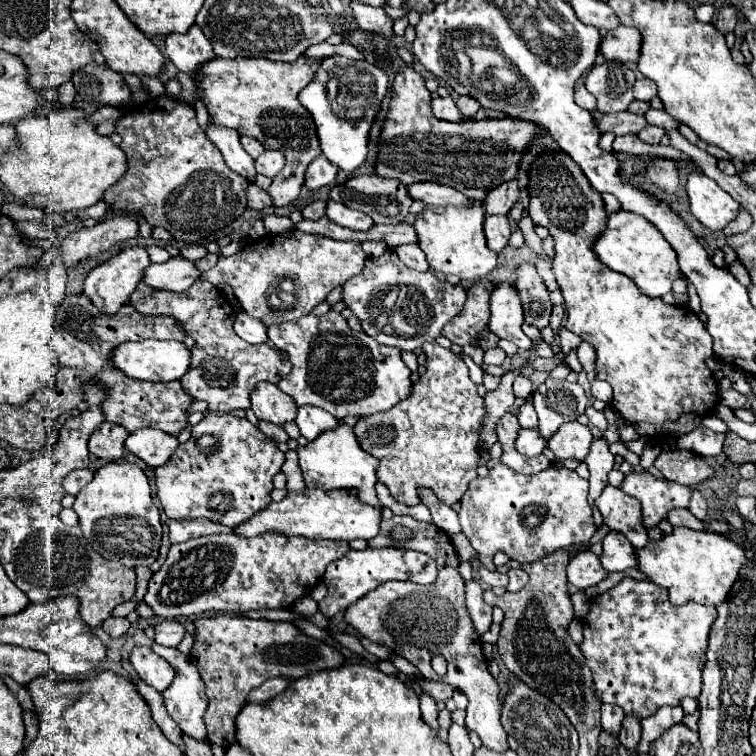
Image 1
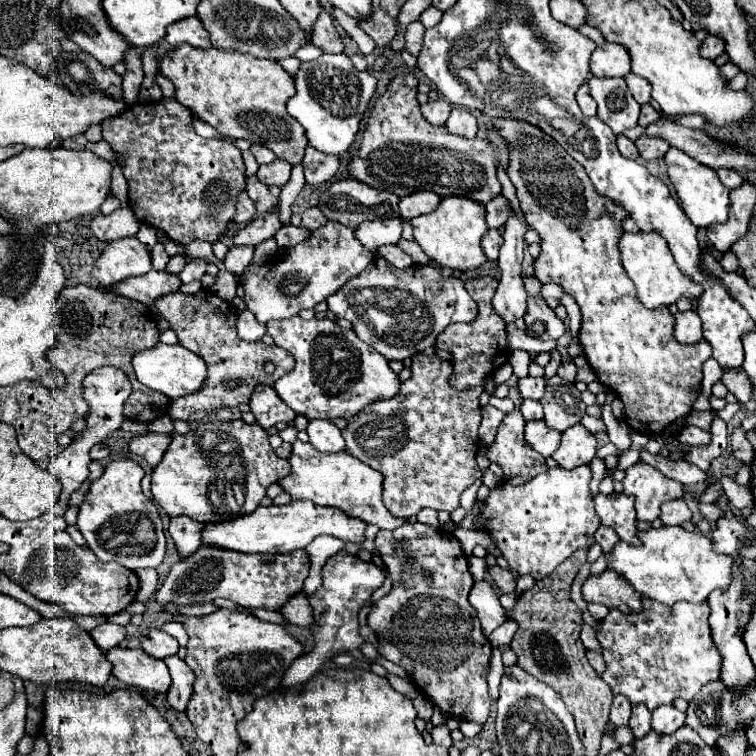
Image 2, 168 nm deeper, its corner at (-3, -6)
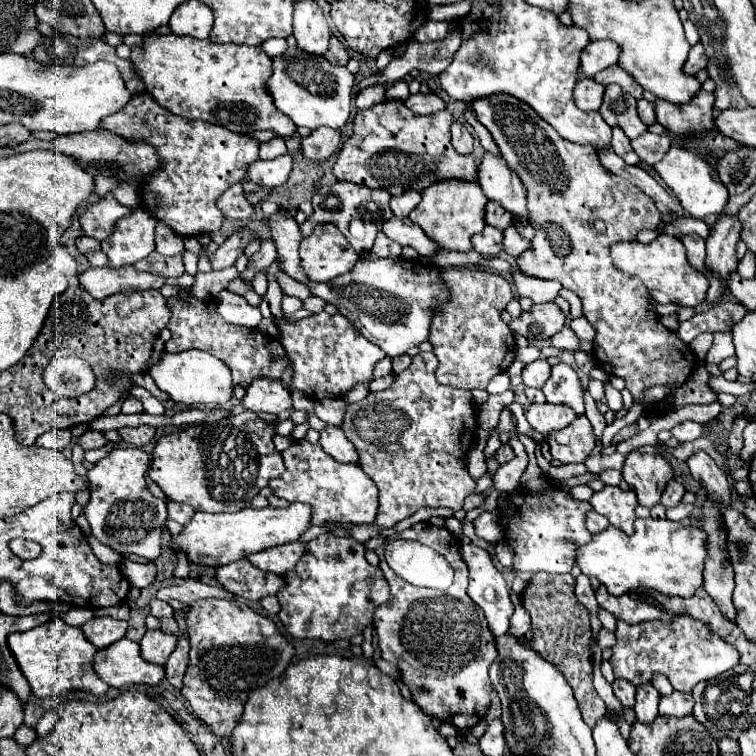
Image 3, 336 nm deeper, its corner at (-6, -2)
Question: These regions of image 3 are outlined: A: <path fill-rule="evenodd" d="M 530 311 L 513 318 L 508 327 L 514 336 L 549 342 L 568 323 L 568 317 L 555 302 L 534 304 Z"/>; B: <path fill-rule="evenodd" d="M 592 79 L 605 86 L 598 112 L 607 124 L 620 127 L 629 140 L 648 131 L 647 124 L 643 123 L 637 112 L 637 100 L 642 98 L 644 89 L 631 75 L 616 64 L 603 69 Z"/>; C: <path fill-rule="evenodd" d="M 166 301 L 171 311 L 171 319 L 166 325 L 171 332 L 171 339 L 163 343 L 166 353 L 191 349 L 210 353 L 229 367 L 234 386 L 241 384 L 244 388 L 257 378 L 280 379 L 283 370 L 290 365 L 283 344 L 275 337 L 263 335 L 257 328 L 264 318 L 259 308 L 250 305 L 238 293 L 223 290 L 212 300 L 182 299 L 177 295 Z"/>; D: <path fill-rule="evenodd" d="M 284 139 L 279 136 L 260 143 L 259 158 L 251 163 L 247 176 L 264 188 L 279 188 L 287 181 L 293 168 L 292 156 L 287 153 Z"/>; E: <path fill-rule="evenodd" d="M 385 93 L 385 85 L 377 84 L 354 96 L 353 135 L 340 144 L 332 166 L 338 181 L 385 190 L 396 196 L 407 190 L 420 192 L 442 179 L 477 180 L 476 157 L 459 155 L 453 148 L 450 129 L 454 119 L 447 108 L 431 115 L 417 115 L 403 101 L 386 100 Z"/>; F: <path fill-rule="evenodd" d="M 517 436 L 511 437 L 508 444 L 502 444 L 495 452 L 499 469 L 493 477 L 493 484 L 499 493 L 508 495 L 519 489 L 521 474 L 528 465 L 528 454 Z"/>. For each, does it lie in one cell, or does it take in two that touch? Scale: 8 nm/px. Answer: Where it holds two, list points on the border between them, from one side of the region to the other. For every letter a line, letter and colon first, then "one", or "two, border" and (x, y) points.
A: one
B: two, border (605, 86), (611, 83), (618, 84), (636, 100)
C: two, border (213, 299), (218, 314), (225, 320), (241, 326), (256, 328)
D: two, border (287, 153), (273, 158), (259, 158)
E: two, border (385, 100), (367, 108), (356, 110)
F: two, border (508, 443), (512, 448), (514, 456), (499, 466)

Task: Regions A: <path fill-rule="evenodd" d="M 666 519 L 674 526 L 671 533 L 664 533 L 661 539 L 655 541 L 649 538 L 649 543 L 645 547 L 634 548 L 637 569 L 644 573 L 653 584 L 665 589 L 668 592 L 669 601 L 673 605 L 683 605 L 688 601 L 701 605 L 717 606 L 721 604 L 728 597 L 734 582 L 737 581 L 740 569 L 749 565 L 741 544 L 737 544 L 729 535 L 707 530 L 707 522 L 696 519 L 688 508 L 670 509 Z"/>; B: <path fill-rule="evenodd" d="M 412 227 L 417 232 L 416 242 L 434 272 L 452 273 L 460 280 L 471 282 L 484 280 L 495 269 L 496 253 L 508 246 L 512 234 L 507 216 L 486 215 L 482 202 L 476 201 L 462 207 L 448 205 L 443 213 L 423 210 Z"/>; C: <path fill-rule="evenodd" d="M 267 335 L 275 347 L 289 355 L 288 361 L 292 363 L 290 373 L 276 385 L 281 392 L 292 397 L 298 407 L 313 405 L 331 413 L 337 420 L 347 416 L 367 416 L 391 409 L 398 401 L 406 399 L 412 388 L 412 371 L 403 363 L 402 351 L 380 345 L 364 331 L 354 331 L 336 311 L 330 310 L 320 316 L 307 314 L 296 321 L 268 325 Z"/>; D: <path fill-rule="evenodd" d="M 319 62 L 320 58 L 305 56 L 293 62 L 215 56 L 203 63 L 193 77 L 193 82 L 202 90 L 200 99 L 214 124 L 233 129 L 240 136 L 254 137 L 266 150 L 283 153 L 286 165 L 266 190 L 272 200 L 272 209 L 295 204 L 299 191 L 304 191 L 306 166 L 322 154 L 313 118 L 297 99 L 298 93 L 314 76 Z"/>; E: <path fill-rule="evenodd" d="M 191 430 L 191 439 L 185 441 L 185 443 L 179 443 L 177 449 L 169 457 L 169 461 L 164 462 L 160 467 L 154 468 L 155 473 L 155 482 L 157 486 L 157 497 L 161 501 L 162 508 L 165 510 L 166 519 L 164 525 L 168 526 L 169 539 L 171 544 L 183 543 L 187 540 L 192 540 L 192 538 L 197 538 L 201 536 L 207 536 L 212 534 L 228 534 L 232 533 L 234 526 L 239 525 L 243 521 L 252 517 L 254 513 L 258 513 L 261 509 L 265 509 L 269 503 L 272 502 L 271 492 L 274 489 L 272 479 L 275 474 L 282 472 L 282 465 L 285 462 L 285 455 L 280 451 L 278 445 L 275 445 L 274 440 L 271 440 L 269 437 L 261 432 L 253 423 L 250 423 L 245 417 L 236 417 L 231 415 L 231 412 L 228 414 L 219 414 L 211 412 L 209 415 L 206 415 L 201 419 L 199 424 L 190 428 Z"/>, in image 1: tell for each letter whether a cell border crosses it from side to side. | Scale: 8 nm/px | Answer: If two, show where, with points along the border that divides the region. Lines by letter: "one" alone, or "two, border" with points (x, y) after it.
A: two, border (674, 526), (680, 525), (696, 529), (706, 529)
B: two, border (486, 215), (483, 221), (485, 243), (495, 253)
C: one
D: one
E: two, border (166, 519), (208, 517), (232, 528)

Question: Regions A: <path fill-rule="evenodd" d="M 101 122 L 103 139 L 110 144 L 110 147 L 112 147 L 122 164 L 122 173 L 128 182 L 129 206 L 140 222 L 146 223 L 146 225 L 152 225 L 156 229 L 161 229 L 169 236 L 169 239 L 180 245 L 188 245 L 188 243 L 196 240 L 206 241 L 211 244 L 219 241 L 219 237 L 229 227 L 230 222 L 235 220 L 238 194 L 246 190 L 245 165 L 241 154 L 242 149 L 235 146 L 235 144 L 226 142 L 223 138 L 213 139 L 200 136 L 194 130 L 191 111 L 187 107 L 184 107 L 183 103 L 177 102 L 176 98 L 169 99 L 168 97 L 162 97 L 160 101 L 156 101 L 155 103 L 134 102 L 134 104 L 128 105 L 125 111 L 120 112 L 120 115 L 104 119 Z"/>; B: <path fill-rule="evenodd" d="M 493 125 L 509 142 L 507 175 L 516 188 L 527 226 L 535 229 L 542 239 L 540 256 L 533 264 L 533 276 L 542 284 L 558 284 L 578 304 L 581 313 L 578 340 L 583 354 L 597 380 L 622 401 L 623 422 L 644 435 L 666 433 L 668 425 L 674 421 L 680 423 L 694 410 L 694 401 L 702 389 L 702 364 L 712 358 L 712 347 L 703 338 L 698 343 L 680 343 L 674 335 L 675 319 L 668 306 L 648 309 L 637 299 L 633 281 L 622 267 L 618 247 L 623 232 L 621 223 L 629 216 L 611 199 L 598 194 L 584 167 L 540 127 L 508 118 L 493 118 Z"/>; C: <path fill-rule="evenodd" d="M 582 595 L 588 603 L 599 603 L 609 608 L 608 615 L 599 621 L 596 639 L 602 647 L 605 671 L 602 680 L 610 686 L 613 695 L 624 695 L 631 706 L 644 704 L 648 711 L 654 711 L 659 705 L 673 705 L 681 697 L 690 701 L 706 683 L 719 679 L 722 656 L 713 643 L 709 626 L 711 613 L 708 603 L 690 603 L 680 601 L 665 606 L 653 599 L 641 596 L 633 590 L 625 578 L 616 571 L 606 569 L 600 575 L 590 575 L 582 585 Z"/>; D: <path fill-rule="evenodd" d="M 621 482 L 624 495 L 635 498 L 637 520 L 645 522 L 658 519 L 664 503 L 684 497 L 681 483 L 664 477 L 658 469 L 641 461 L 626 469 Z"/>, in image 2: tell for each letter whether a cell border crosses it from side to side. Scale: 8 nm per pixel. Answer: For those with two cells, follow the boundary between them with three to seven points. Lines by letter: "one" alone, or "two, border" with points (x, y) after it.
A: one
B: one
C: two, border (641, 596), (639, 610), (624, 613), (614, 607), (609, 608)
D: one

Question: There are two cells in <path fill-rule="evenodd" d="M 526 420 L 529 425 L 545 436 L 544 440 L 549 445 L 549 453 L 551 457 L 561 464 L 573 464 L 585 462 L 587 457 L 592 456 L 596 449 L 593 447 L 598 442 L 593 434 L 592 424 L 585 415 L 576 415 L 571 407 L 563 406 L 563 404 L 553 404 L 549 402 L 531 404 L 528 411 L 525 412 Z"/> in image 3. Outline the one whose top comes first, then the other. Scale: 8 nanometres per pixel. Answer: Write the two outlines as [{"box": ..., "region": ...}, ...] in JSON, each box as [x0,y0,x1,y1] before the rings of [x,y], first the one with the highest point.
[{"box":[525,402,578,436],"region":[[[545,402],[531,404],[525,417],[535,431],[546,436],[551,431],[567,427],[578,415],[571,407]]]},{"box":[544,415,598,464],"region":[[[585,415],[575,418],[567,427],[548,433],[544,440],[549,445],[551,457],[561,464],[585,462],[596,449],[598,442],[593,434],[592,424]]]}]

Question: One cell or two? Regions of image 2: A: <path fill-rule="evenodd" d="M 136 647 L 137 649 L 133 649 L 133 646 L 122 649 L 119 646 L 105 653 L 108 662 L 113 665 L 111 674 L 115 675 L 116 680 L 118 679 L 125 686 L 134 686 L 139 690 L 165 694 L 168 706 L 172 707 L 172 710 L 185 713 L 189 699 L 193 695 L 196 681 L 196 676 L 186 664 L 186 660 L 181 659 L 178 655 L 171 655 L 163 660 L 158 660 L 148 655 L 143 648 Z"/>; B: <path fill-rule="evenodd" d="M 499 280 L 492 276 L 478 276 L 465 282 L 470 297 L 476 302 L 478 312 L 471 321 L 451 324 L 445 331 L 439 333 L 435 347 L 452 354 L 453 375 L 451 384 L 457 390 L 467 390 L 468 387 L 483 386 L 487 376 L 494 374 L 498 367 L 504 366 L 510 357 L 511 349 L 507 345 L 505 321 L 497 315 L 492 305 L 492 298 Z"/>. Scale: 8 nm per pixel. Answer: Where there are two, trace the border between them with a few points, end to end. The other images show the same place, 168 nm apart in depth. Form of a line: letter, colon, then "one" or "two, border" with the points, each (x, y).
A: two, border (163, 660), (171, 679), (165, 694)
B: one

